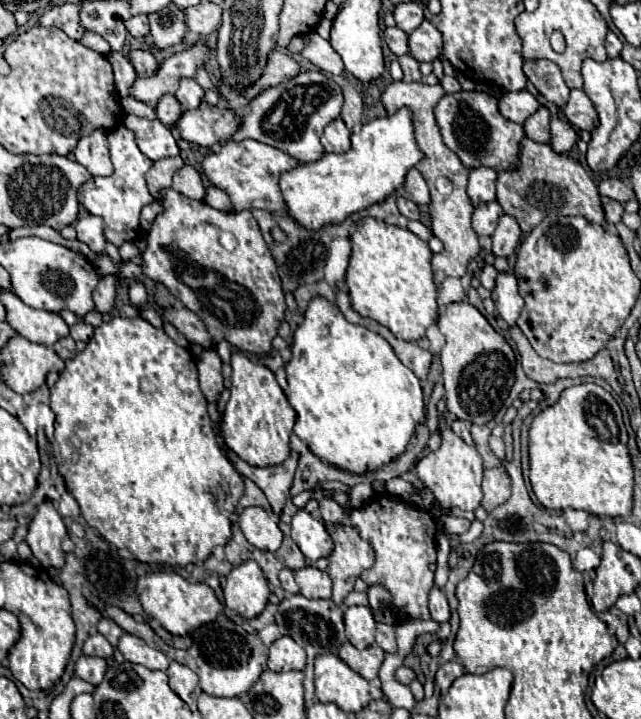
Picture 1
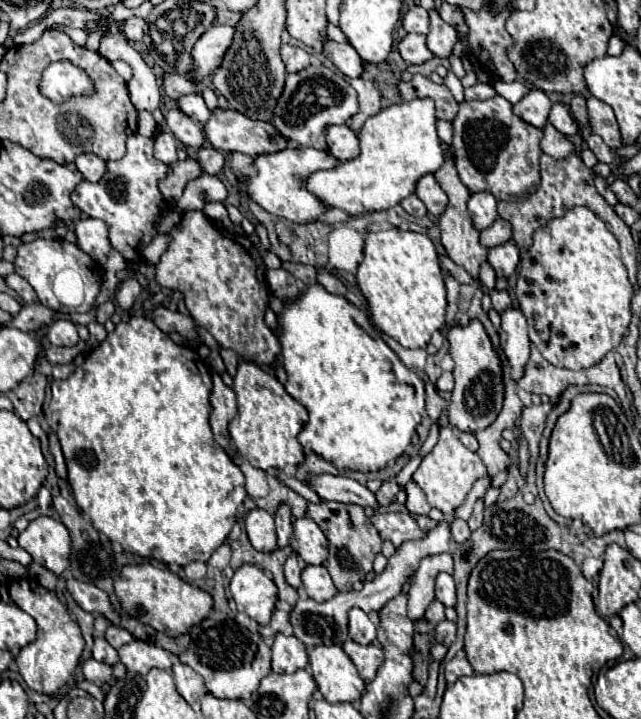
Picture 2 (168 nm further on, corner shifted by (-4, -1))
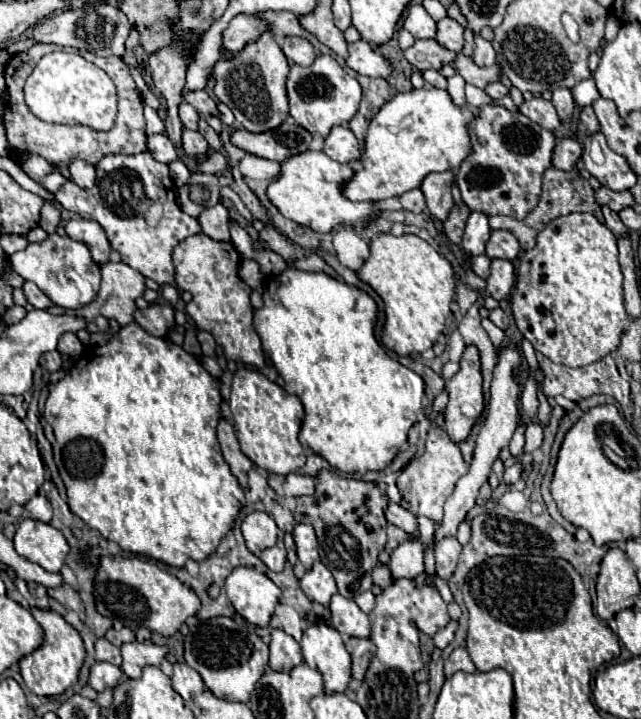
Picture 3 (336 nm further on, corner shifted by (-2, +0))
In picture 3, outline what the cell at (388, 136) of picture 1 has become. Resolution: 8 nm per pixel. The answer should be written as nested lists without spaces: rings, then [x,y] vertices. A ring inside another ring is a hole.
[[[421,88],[393,96],[375,114],[365,136],[365,156],[373,166],[363,166],[345,184],[349,200],[385,200],[419,188],[431,172],[455,170],[471,154],[469,124],[477,114],[469,106],[455,106],[449,92]]]

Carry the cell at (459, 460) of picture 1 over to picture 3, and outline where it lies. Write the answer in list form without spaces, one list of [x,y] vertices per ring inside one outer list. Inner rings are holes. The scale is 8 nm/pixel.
[[[433,428],[429,430],[429,438],[425,442],[425,450],[421,456],[415,456],[399,474],[397,478],[397,488],[403,496],[403,500],[409,502],[409,512],[415,516],[427,516],[435,524],[441,522],[443,518],[443,504],[453,492],[453,486],[461,476],[469,472],[469,464],[463,460],[461,450],[443,428]]]

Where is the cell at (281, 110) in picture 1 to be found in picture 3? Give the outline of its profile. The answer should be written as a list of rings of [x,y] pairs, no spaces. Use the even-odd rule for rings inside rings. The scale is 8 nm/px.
[[[321,54],[311,66],[291,66],[287,76],[289,114],[299,126],[305,126],[311,134],[327,136],[333,126],[347,124],[359,110],[361,86],[351,78],[331,56]]]

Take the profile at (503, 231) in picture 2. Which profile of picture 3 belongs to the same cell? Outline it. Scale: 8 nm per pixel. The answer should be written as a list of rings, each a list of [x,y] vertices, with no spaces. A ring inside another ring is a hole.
[[[495,230],[491,232],[491,238],[487,242],[487,256],[489,258],[501,258],[501,260],[515,260],[519,254],[519,242],[509,234],[507,230]]]

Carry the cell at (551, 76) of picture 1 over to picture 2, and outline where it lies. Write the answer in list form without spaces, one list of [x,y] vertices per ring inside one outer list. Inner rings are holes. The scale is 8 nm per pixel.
[[[573,95],[571,97],[571,115],[581,125],[587,125],[587,105],[585,105],[585,99],[581,95]]]

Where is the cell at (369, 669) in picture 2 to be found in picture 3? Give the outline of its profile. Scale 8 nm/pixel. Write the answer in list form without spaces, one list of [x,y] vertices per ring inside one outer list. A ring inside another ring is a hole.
[[[343,636],[345,638],[345,646],[347,652],[351,654],[353,666],[351,666],[351,674],[355,680],[361,680],[365,676],[365,670],[373,658],[373,642],[369,638],[351,638],[351,636]]]

